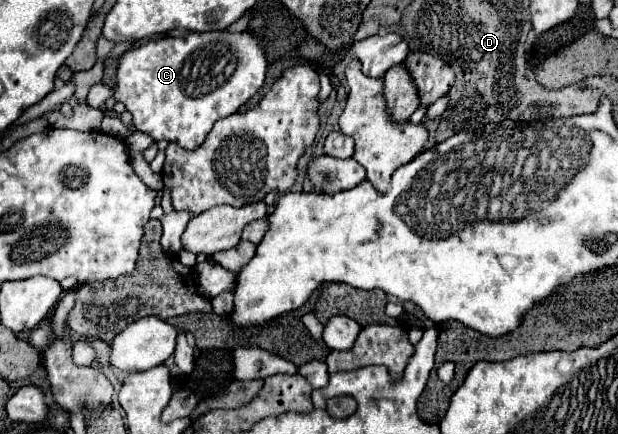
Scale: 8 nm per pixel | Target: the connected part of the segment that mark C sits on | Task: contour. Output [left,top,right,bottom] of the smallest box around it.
[113,31,267,151]

